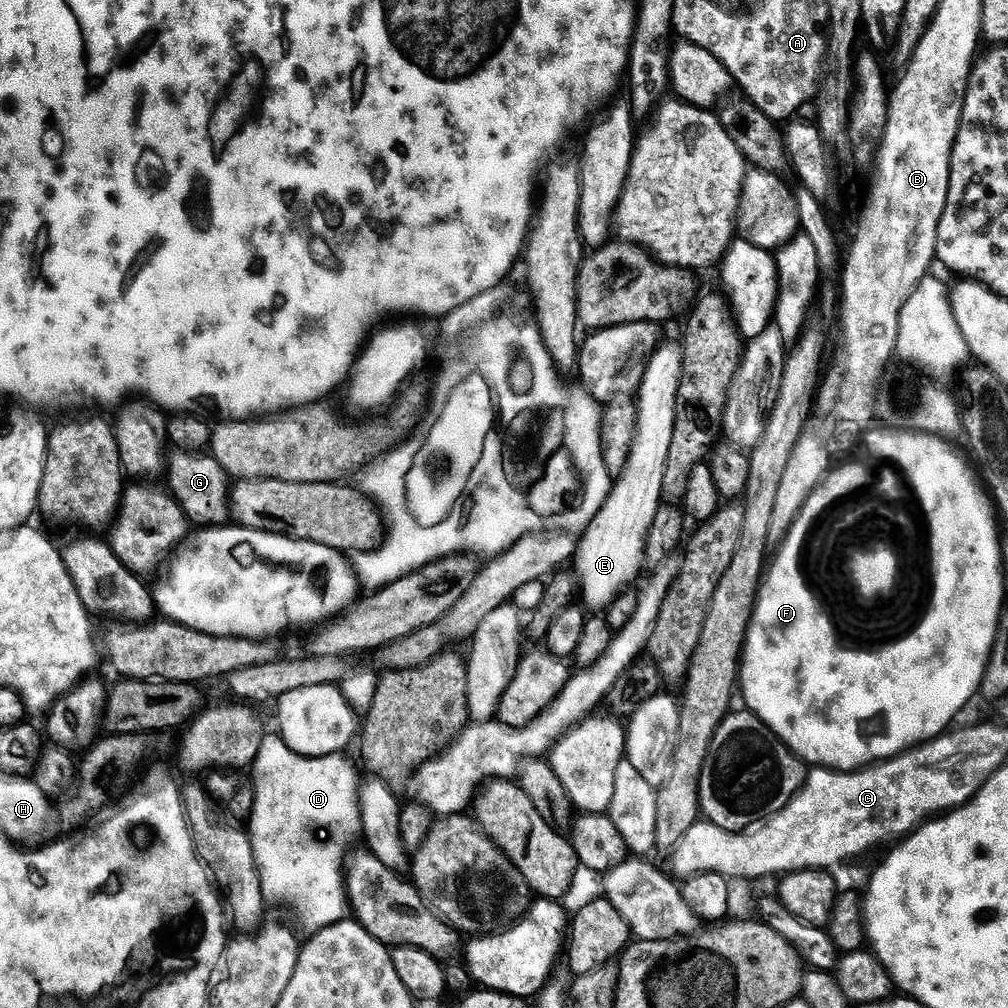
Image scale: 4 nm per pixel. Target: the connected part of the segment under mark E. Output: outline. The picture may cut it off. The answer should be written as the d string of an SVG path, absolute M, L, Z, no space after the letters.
M676 345L659 347L647 361L644 377L636 396L637 419L634 446L631 447L630 458L627 459L623 473L613 483L607 501L587 525L578 542L576 550L576 568L574 567L579 589L582 591L583 603L589 609L607 609L608 603L623 591L644 568L645 539L654 515L663 501L662 477L665 474L666 457L670 452L670 441L673 438L673 424L676 421L677 390L680 386L681 362L683 351Z

